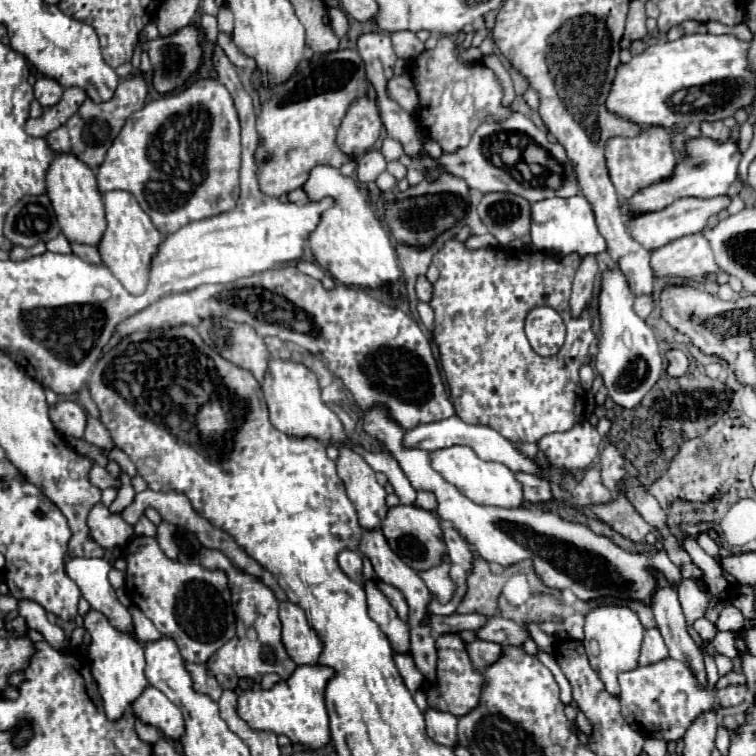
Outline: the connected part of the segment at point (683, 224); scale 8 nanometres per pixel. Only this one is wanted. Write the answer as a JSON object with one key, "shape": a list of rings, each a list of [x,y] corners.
{"shape":[[[685,197],[685,199],[677,199],[673,205],[669,205],[663,211],[647,213],[647,215],[639,215],[635,219],[629,219],[627,221],[627,227],[629,227],[631,237],[637,243],[641,243],[645,249],[653,251],[653,249],[663,247],[665,243],[669,243],[673,239],[679,239],[683,235],[701,231],[707,225],[709,215],[717,215],[719,211],[727,209],[729,201],[731,201],[729,197],[713,197],[713,199],[693,199],[693,197]]]}

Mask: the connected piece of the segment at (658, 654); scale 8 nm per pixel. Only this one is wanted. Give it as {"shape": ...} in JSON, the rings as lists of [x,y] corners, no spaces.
{"shape":[[[647,629],[645,639],[641,645],[641,655],[639,655],[639,665],[649,665],[657,663],[661,659],[667,659],[667,647],[663,643],[663,637],[657,629]]]}

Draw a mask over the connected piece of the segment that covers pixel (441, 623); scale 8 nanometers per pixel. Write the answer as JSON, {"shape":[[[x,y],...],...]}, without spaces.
{"shape":[[[453,613],[453,615],[429,615],[429,623],[431,623],[431,629],[433,629],[433,635],[459,633],[463,629],[475,631],[485,621],[487,621],[487,617],[485,615],[477,615],[477,613],[471,613],[471,615],[459,615],[459,613]]]}

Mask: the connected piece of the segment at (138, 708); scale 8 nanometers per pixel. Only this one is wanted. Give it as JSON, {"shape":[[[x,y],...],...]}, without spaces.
{"shape":[[[147,687],[131,705],[135,717],[145,723],[157,727],[167,739],[179,741],[183,735],[183,715],[175,703],[171,703],[161,691],[155,687]]]}

